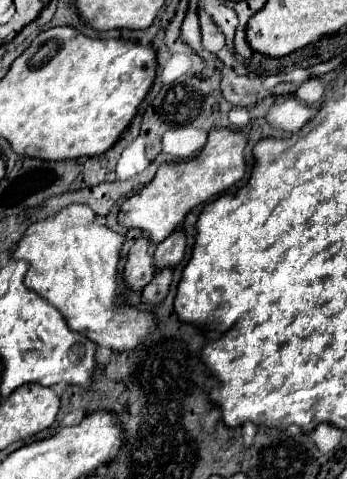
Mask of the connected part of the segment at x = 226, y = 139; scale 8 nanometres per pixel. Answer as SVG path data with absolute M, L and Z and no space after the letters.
M213 127L199 155L181 163L163 163L149 185L145 185L133 197L125 199L119 211L119 223L125 227L141 229L143 233L149 235L153 243L161 243L193 207L225 191L247 173L245 147L247 147L245 131Z

